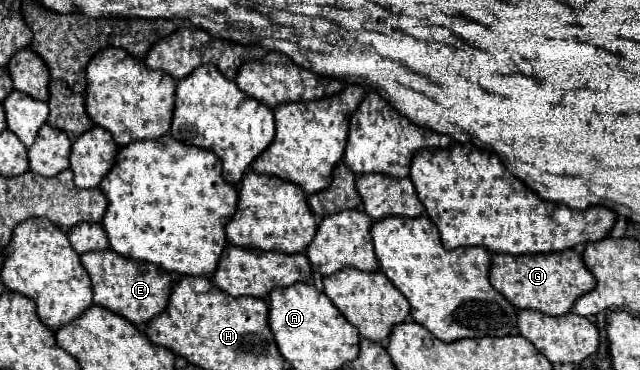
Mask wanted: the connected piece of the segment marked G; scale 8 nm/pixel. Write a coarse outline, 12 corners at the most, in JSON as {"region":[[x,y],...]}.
{"region":[[579,252],[493,254],[515,308],[567,314],[595,288]]}

